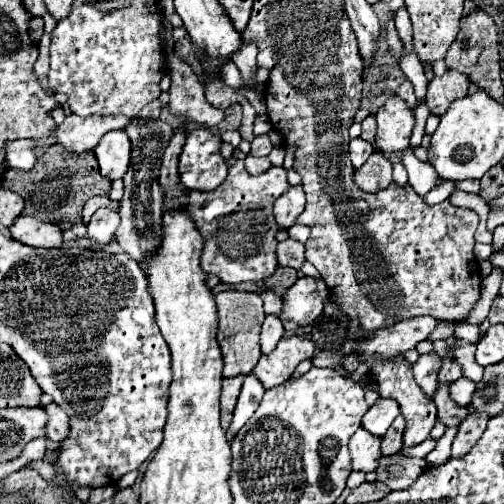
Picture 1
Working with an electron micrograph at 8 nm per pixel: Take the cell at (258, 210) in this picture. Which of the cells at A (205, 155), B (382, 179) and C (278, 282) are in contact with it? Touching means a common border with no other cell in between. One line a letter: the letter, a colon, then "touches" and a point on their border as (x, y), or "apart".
A: touches (214, 188)
B: apart
C: touches (269, 275)

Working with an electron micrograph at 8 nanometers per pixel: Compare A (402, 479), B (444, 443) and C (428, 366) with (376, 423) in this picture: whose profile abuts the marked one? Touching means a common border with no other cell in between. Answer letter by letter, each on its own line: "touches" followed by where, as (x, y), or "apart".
A: apart
B: apart
C: apart

